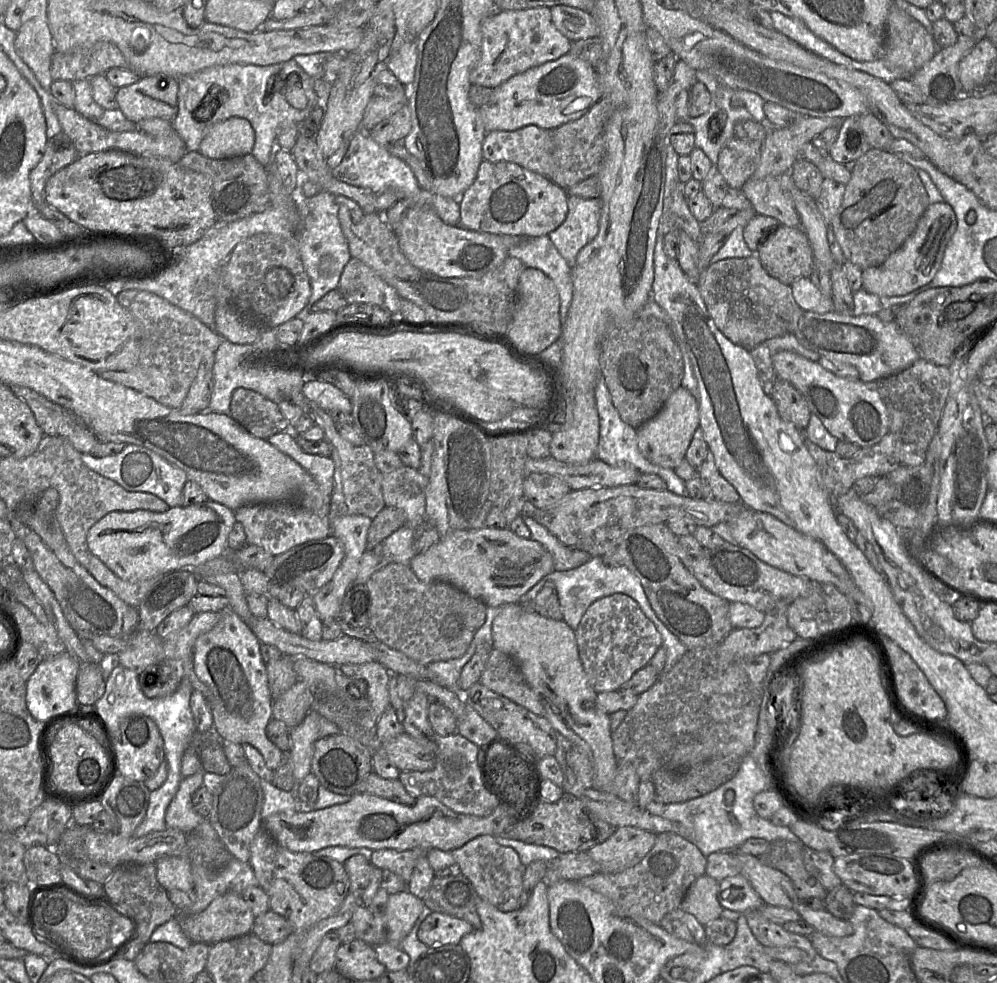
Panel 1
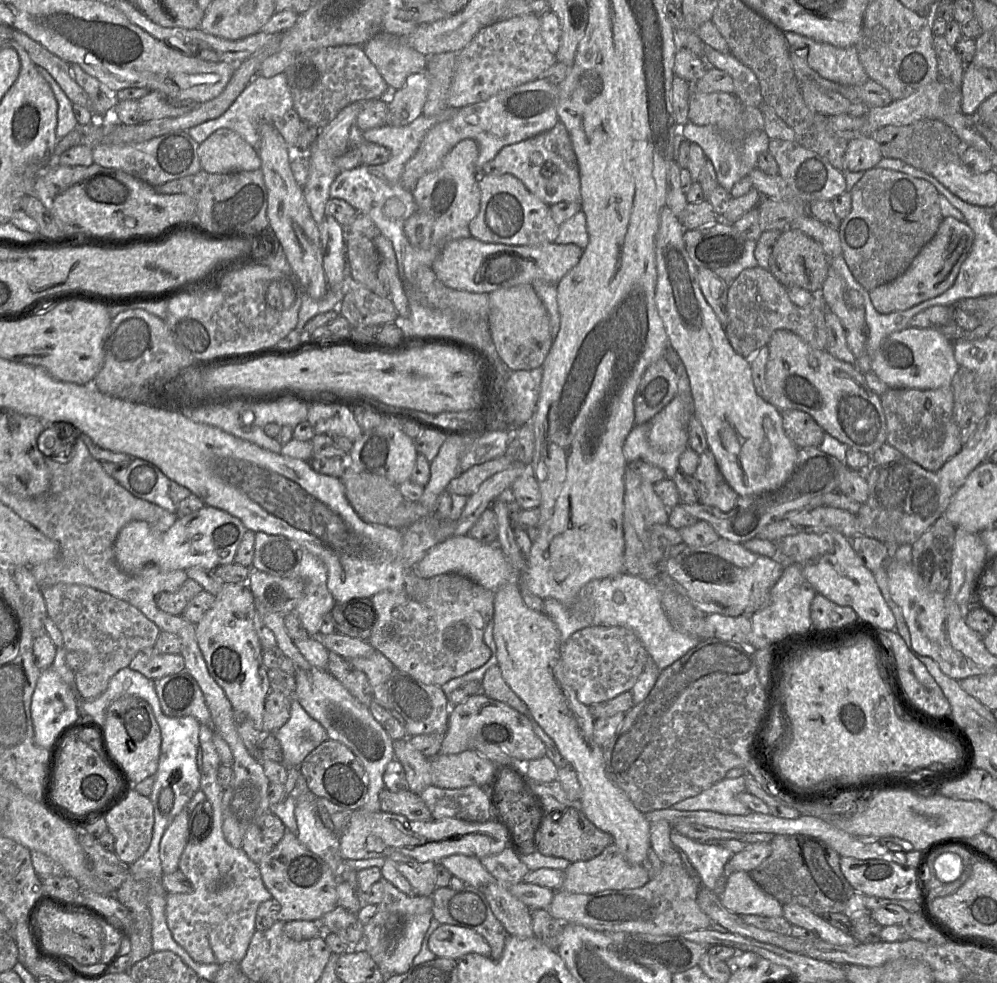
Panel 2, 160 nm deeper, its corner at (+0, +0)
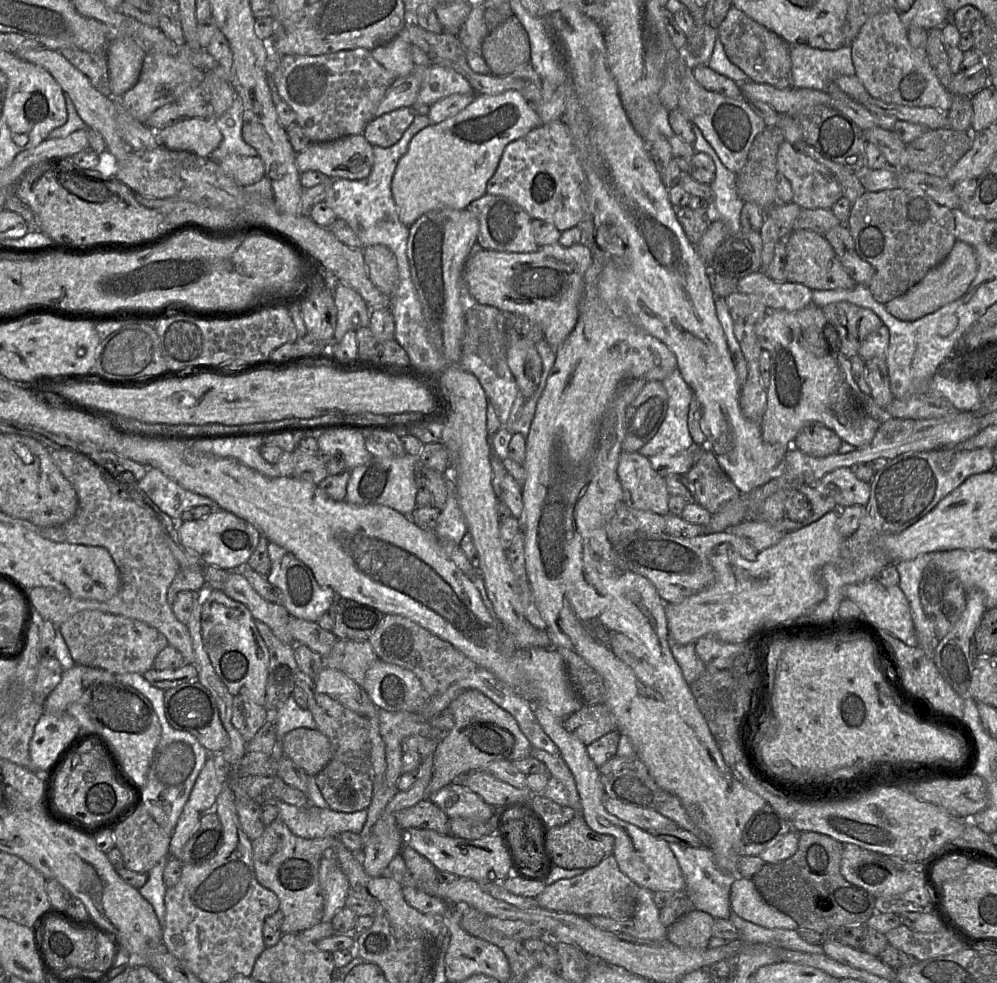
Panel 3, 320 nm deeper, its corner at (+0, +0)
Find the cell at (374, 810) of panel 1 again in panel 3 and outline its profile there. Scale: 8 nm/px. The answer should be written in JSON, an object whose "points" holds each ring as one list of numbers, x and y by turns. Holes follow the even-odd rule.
{"points":[[415,828,406,831,405,837,406,845,431,862,437,871,474,880,480,886,502,883,512,875,508,854,496,833,478,839,465,839,452,834,441,835,433,830]]}

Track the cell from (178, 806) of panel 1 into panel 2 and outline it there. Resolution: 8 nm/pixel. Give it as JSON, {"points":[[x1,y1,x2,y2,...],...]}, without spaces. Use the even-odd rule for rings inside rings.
{"points":[[201,724,199,728,199,747,202,751,202,769,200,789,186,805,189,813,202,800,210,802,213,810,213,828,211,833,200,842,187,842,179,860,179,870,192,885,190,893,166,894,166,921,174,941,180,945,190,957,199,963,222,965,233,962,240,964,246,955,251,938,256,931,255,918,259,905,272,899,265,887,258,865,254,863,242,848,232,847,225,839,222,824,222,797,224,789,218,782,217,772,221,764,219,755,213,743,214,729,212,726]]}

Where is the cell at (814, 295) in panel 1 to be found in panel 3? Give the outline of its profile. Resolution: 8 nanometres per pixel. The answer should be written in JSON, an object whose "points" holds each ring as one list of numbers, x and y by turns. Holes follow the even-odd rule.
{"points":[[759,270,739,280,737,292,759,297,769,310,794,312,812,304,813,290,798,283,777,282]]}

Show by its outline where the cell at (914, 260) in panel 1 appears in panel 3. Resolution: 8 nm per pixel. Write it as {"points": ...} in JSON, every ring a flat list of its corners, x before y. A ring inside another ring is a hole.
{"points":[[957,240,947,258,931,269,906,293,885,303,886,310,902,321,915,321,931,314,964,295,977,275,978,264,973,248]]}

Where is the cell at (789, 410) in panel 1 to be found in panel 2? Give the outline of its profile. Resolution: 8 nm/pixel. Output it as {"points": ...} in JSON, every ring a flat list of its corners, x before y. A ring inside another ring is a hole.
{"points":[[787,410,781,415,786,435,798,448,820,446,825,432,812,416,800,410]]}

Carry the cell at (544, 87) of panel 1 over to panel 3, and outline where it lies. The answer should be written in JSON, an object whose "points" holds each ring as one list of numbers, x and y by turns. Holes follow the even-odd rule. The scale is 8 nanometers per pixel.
{"points":[[509,90,496,95,477,95,473,102,457,115,425,127,412,139,392,180,392,194,400,221,409,228,419,217,431,210,445,207,467,209,474,200,487,193,487,183,496,172,505,147,540,125,537,112,529,106,522,94]]}

